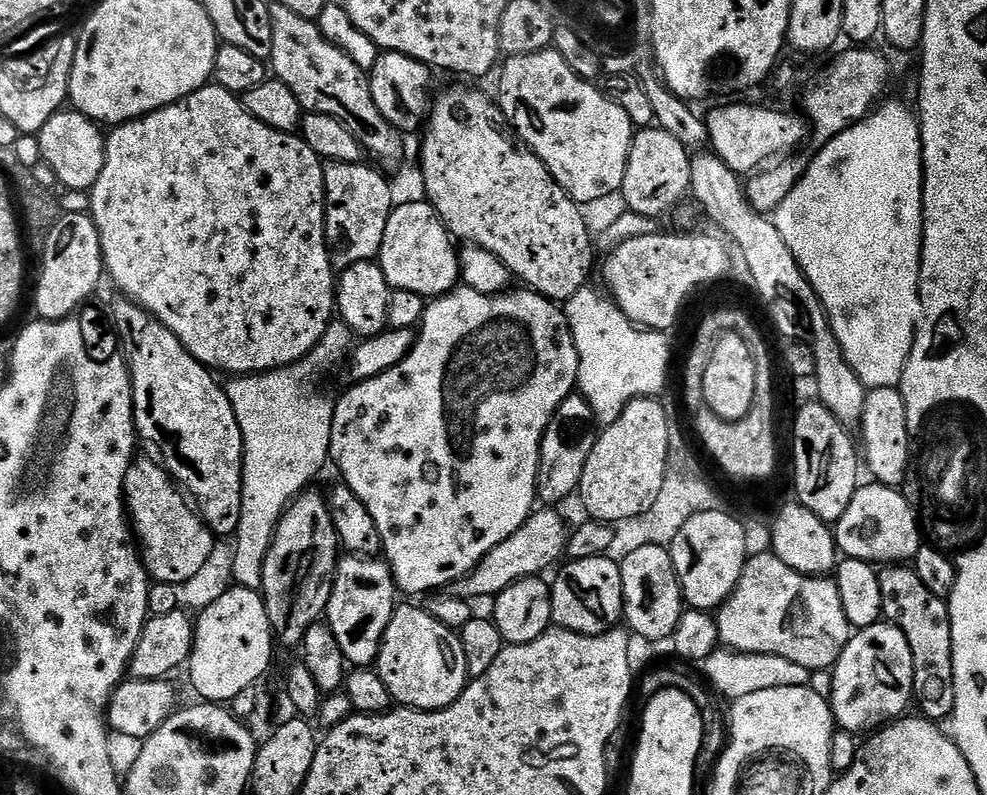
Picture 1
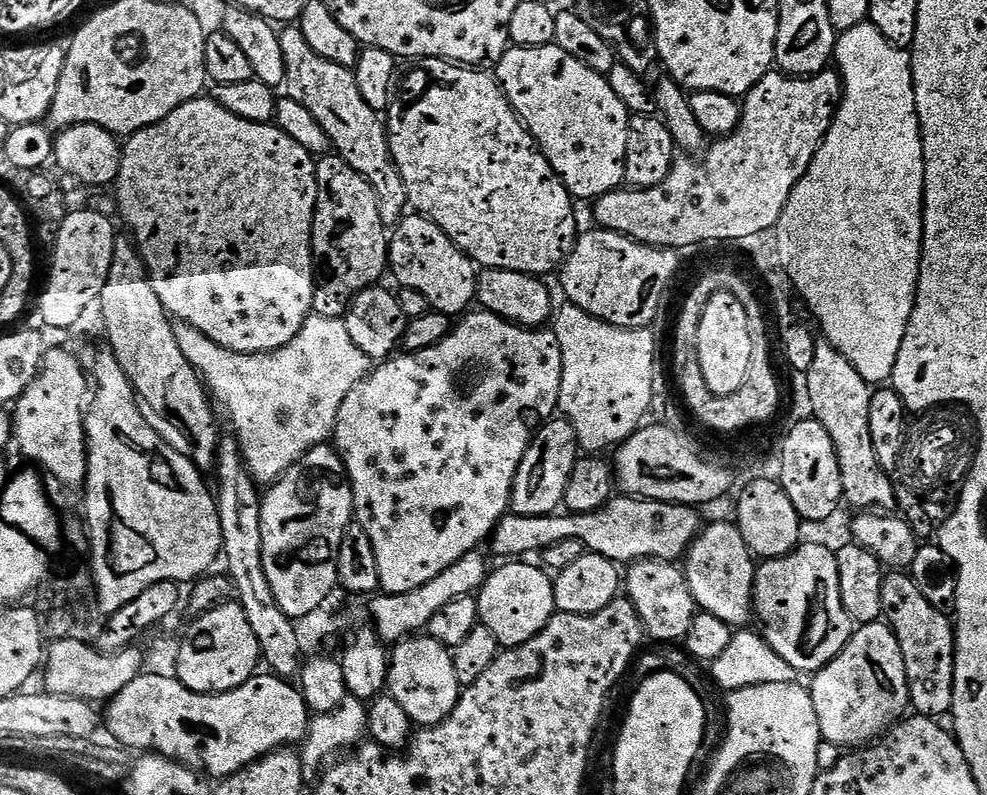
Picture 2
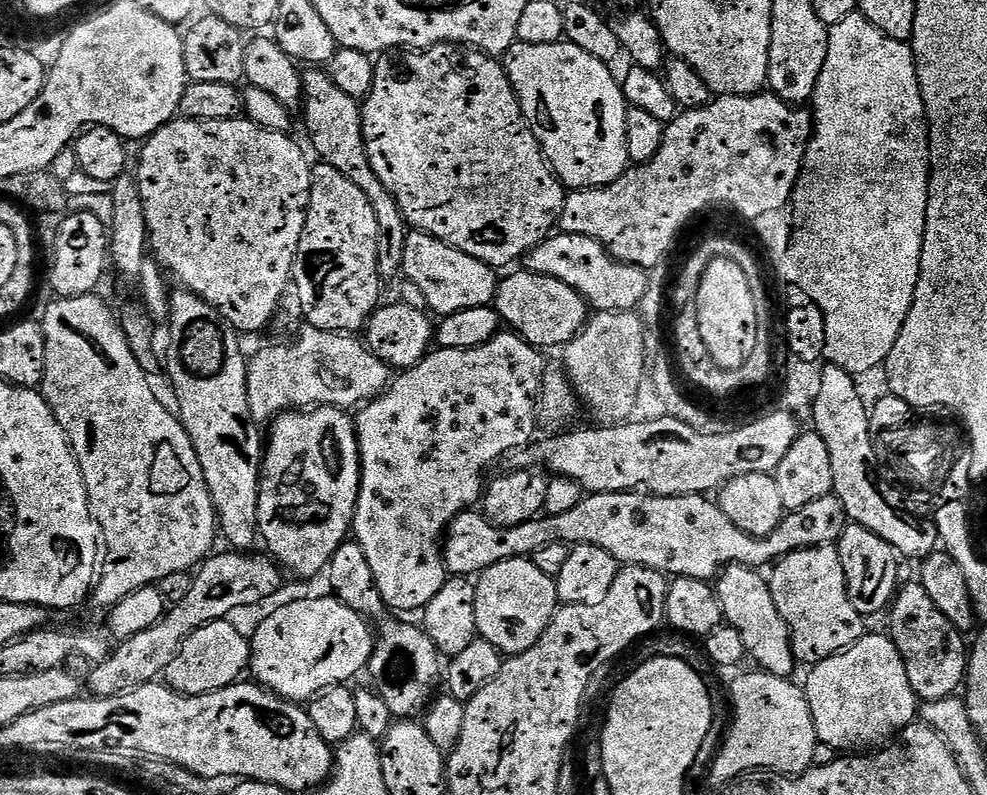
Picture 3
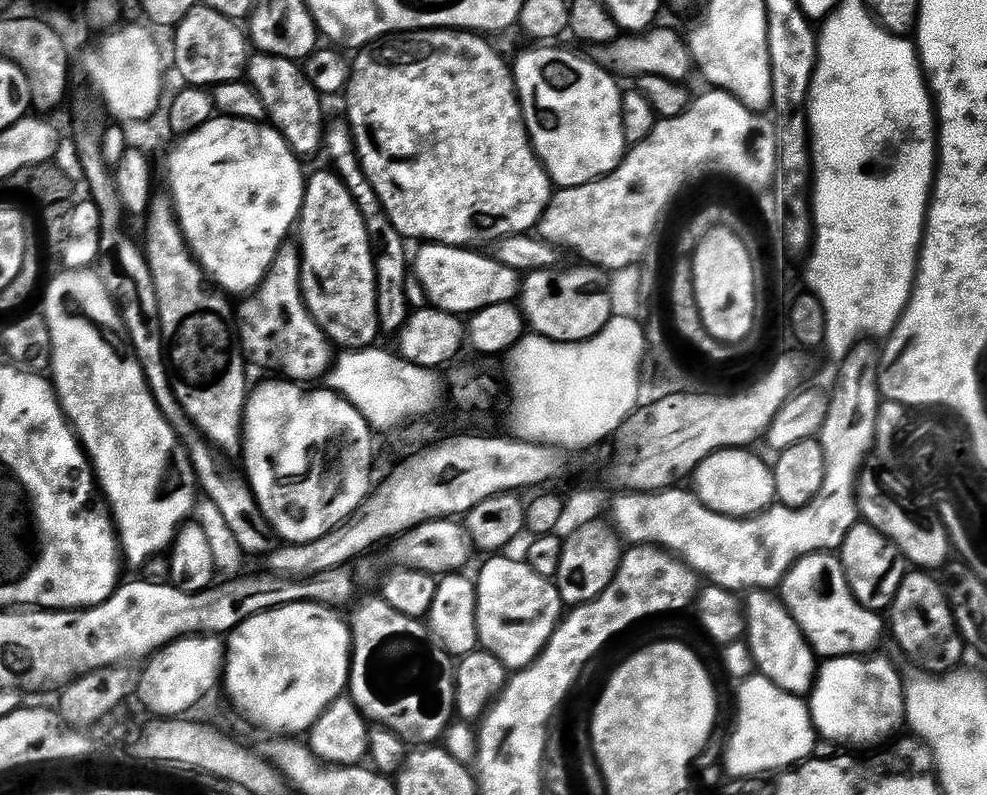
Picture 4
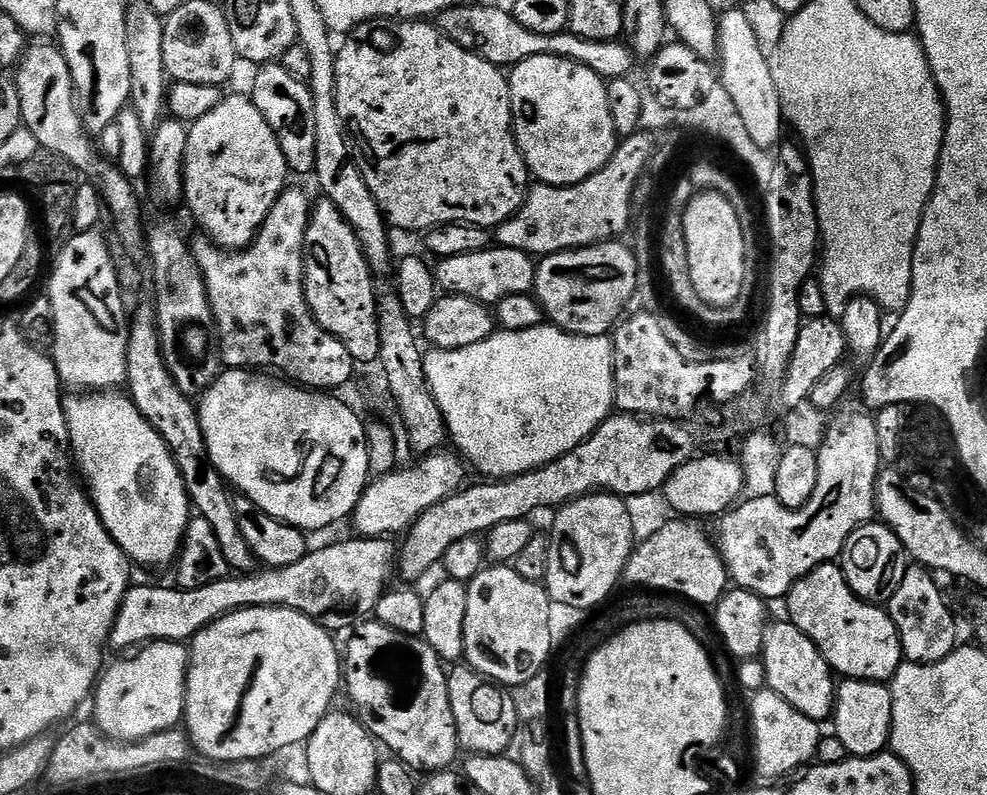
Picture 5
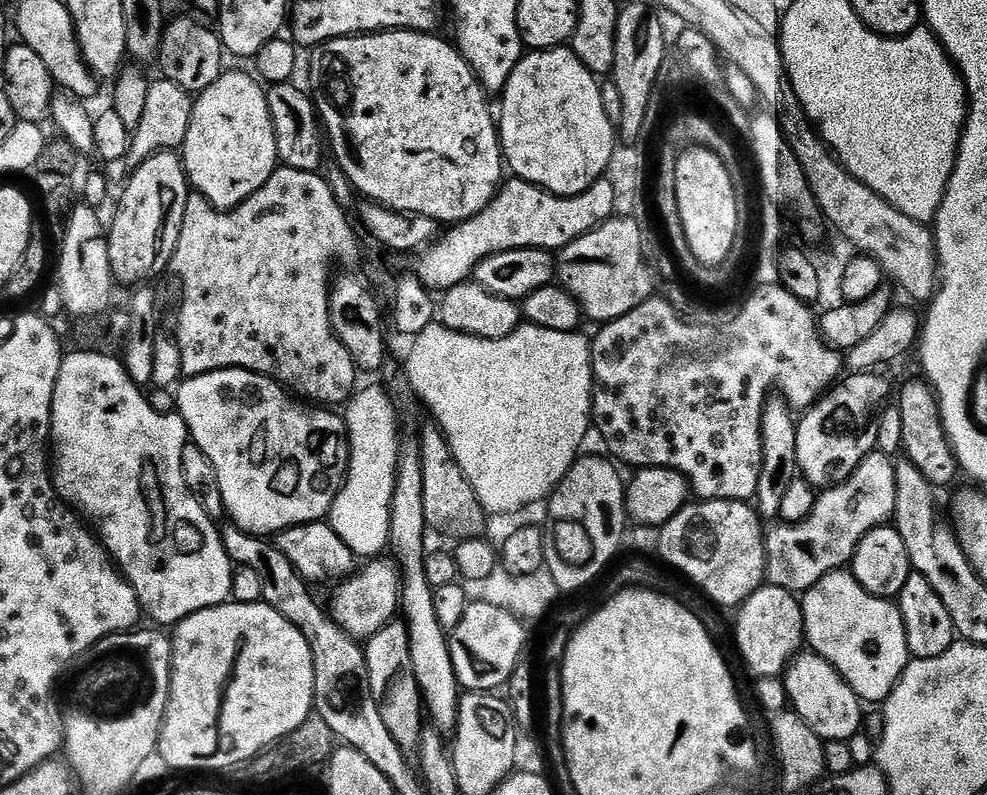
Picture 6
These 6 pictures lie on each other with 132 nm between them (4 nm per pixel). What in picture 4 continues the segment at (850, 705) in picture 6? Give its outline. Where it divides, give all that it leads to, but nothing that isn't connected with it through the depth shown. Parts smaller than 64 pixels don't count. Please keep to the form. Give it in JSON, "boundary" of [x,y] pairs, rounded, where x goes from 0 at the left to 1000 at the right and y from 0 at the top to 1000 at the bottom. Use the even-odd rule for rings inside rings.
{"boundary":[[[766,742],[756,755],[756,809],[762,816],[769,849],[784,858],[792,868],[815,878],[827,863],[829,826],[823,819],[806,779],[798,771],[789,753],[781,755],[779,746]]]}

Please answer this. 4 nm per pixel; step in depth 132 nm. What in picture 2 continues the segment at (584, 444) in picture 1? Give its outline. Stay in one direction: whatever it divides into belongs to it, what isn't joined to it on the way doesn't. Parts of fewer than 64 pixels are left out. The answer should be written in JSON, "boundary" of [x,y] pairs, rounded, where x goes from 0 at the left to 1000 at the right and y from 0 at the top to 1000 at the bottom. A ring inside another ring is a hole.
{"boundary":[[[560,526],[543,545],[519,613],[518,643],[524,649],[558,649],[571,633],[571,623],[586,577],[583,536],[570,526]]]}

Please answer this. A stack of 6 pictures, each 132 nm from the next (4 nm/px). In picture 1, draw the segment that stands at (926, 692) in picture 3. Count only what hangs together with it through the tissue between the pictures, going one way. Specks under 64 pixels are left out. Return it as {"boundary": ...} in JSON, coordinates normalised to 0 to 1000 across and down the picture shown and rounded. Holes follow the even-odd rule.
{"boundary":[[[896,712],[891,716],[892,741],[894,742],[895,779],[907,785],[914,792],[918,808],[922,813],[922,823],[926,828],[926,863],[924,874],[927,884],[937,902],[945,908],[956,908],[961,904],[969,887],[967,873],[967,828],[965,826],[965,779],[960,771],[960,755],[955,750],[942,747],[934,727],[930,727],[927,713]]]}

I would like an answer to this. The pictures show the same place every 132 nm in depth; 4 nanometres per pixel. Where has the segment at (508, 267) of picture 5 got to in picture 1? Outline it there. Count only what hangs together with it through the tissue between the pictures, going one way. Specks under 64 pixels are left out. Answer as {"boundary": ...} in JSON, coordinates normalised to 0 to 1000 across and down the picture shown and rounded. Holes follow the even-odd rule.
{"boundary":[[[426,252],[398,260],[391,279],[391,294],[387,294],[383,331],[387,345],[391,345],[394,364],[406,362],[431,375],[451,372],[467,356],[466,319],[445,269],[437,257]]]}

